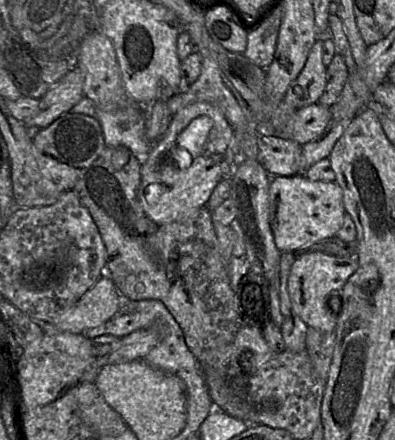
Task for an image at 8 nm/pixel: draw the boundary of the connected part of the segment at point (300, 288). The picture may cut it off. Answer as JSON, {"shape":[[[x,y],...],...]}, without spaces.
{"shape":[[[313,251],[297,256],[288,278],[288,291],[295,313],[310,328],[323,332],[335,332],[342,309],[342,289],[358,269],[357,255],[333,256]]]}

